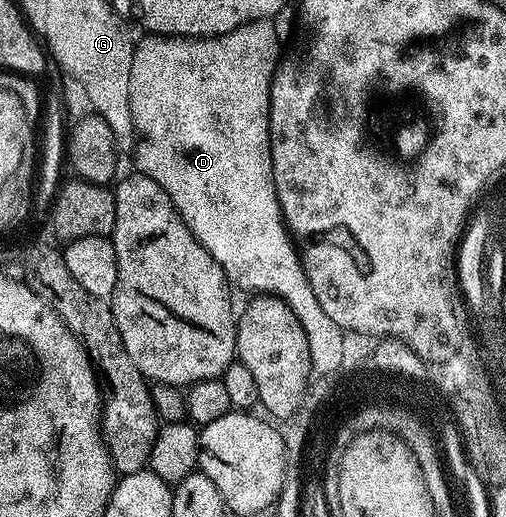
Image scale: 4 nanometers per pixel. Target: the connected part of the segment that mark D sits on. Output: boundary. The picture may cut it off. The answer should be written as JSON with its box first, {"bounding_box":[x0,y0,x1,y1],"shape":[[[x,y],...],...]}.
{"bounding_box":[128,19,346,376],"shape":[[[255,19],[238,29],[234,29],[225,35],[212,35],[208,39],[193,39],[190,35],[154,35],[145,34],[144,40],[137,42],[132,49],[132,64],[130,65],[130,101],[128,108],[132,114],[132,121],[136,131],[134,139],[134,156],[136,155],[135,170],[139,174],[150,177],[150,181],[158,181],[170,197],[174,209],[182,217],[186,229],[194,233],[194,237],[222,265],[224,276],[228,278],[233,288],[241,287],[248,293],[267,293],[281,297],[294,309],[294,317],[302,325],[306,333],[306,341],[310,345],[310,359],[312,370],[318,376],[331,376],[337,368],[339,356],[346,350],[346,332],[334,321],[330,321],[329,315],[318,305],[318,297],[314,297],[314,289],[310,289],[310,281],[304,272],[304,266],[300,263],[300,255],[293,238],[284,225],[284,217],[280,212],[280,202],[277,201],[274,189],[274,173],[272,172],[272,158],[270,157],[270,133],[268,132],[268,110],[270,109],[270,89],[274,85],[272,74],[276,71],[276,62],[280,59],[280,35],[276,32],[275,22],[272,19]]]}

